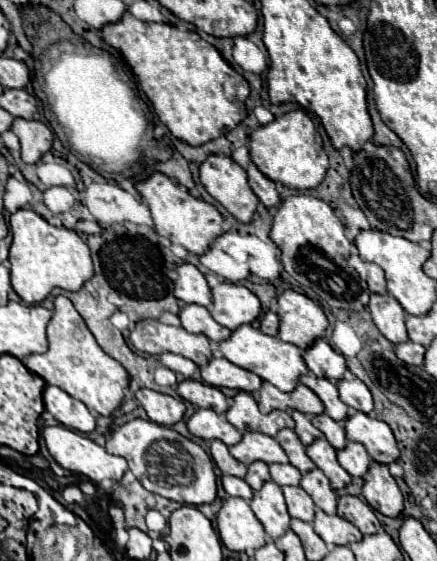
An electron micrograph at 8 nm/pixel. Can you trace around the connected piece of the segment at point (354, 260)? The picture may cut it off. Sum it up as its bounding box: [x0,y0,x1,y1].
[348,253,388,295]

